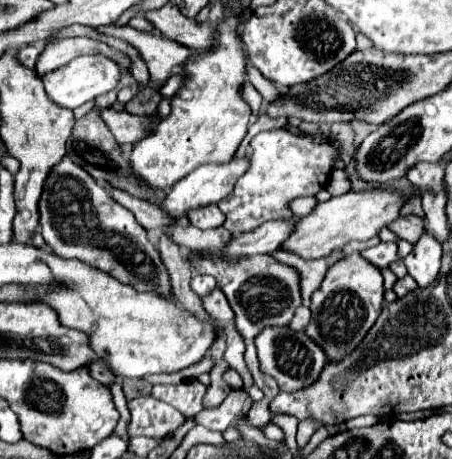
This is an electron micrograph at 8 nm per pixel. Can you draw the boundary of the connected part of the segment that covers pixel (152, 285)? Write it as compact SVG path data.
M63 157L61 163L49 171L39 201L39 213L41 235L59 257L81 259L101 271L111 273L117 281L131 285L137 291L173 297L167 267L163 265L155 245L147 239L145 229L137 223L129 209L113 201L107 189L69 157Z

